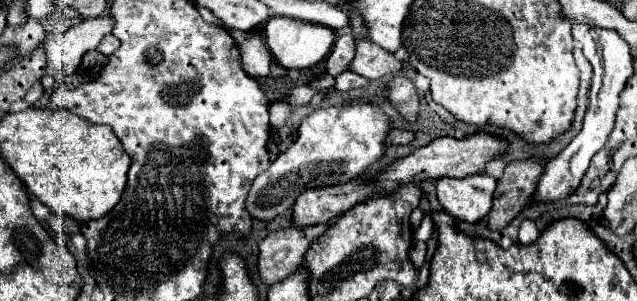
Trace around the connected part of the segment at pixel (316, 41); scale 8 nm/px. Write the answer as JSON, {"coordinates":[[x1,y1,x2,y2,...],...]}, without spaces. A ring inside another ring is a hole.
{"coordinates":[[272,17,264,27,264,39,270,53,278,61,278,65,282,65,284,69,306,69,316,65,330,53,336,37,334,37,334,31,324,25,306,23,290,17]]}

